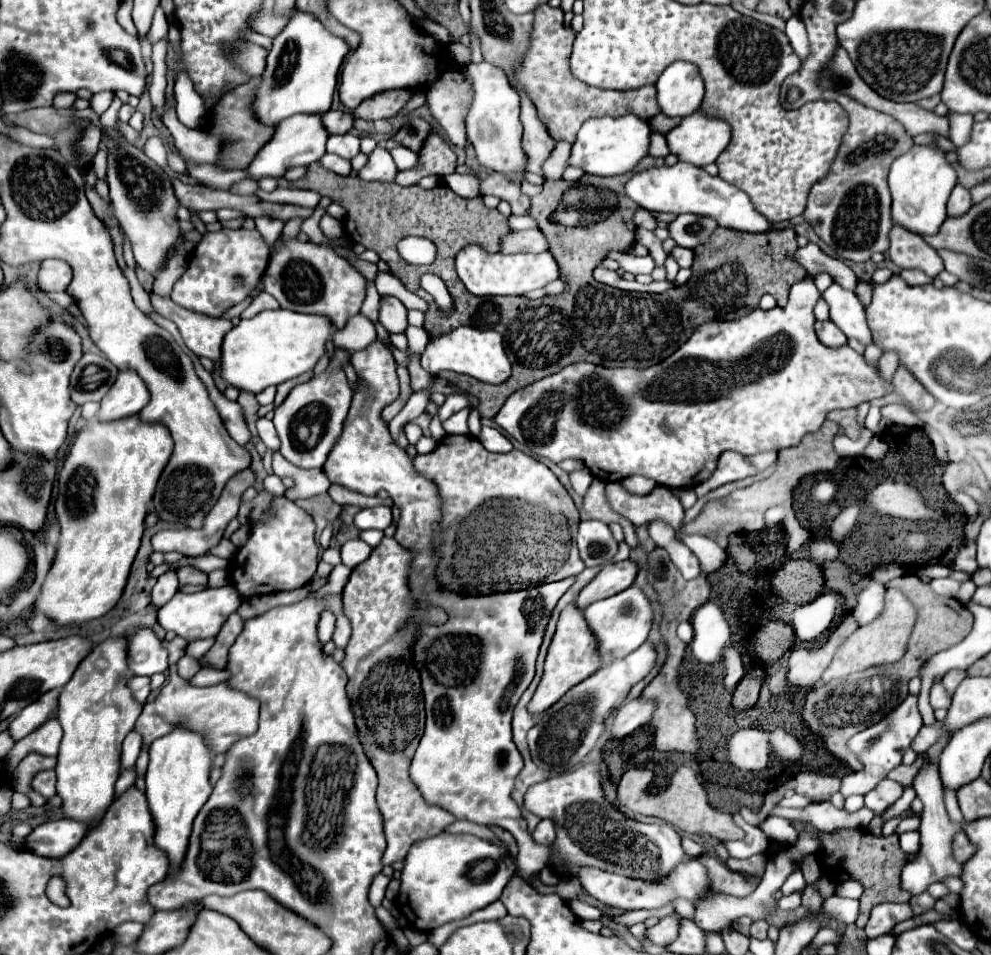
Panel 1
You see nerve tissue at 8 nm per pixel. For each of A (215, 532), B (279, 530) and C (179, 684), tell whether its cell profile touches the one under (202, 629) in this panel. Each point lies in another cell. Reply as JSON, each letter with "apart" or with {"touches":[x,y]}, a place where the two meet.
{"A":"apart","B":{"touches":[237,589]},"C":"apart"}

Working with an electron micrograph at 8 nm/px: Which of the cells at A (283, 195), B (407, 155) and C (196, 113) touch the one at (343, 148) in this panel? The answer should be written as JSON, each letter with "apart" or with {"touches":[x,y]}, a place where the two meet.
{"A":"apart","B":"apart","C":"apart"}

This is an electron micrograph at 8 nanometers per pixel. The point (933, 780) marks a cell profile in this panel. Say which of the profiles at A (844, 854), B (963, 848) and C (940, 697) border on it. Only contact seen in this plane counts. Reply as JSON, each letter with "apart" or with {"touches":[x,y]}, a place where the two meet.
{"A":{"touches":[900,879]},"B":{"touches":[950,848]},"C":"apart"}

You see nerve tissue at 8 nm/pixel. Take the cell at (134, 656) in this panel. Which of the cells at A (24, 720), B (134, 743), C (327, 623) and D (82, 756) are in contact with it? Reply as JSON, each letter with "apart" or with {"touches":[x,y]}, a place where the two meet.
{"A":"apart","B":"apart","C":"apart","D":{"touches":[127,656]}}

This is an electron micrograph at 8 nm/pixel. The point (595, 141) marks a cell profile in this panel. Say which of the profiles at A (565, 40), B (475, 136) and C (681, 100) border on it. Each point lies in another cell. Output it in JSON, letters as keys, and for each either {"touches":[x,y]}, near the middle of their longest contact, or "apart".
{"A":{"touches":[609,116]},"B":"apart","C":"apart"}

